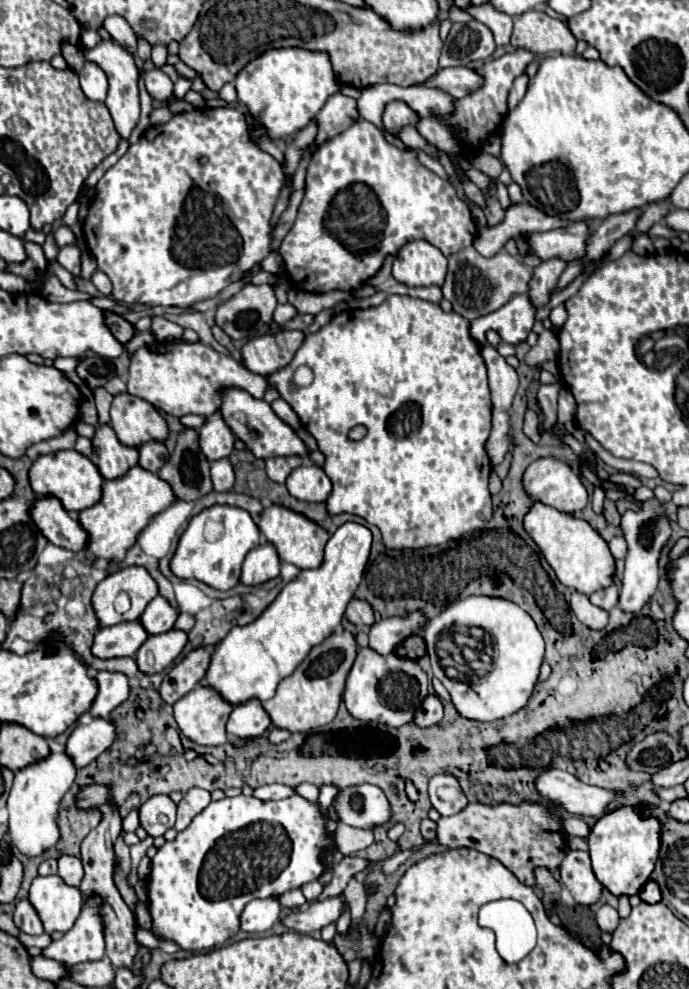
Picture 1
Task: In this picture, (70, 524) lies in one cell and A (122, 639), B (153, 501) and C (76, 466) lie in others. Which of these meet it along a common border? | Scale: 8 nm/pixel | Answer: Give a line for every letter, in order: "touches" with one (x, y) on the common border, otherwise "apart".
A: apart
B: touches (84, 530)
C: touches (59, 502)

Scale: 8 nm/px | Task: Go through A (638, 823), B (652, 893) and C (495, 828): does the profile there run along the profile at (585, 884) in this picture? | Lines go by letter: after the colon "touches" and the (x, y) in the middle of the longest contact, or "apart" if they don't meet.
A: touches (593, 871)
B: apart
C: touches (563, 859)

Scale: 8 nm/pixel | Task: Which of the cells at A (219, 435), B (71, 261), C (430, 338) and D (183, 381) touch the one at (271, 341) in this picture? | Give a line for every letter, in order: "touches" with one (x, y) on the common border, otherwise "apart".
A: apart
B: apart
C: touches (292, 358)
D: touches (253, 371)

